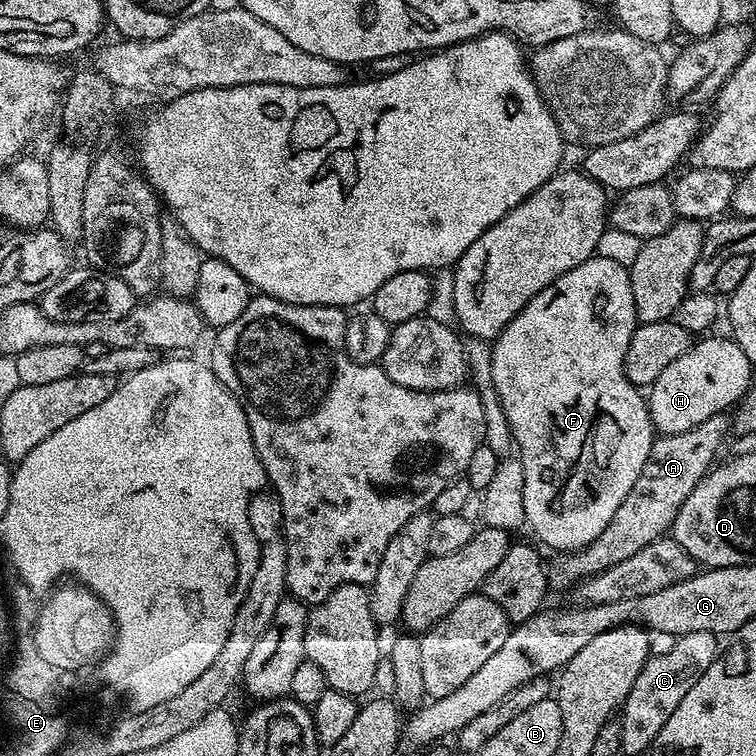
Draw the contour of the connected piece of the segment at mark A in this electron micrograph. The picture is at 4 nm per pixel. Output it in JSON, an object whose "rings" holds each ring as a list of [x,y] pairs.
{"rings":[[[719,412],[690,430],[653,439],[650,458],[646,466],[642,466],[638,482],[634,482],[630,494],[626,494],[622,506],[618,506],[614,518],[610,518],[602,534],[598,534],[598,538],[594,538],[594,542],[590,542],[585,548],[569,552],[561,559],[564,560],[560,564],[561,578],[566,583],[575,585],[624,561],[625,558],[630,558],[633,554],[638,554],[638,550],[642,550],[642,546],[646,546],[652,540],[661,539],[671,529],[684,499],[713,467],[717,459],[716,451],[720,448],[727,428],[730,428],[729,417]]]}

